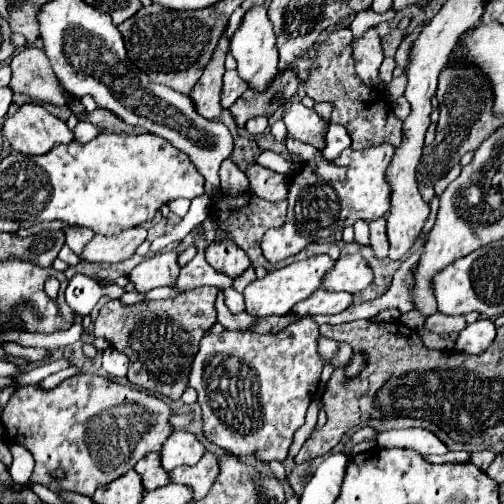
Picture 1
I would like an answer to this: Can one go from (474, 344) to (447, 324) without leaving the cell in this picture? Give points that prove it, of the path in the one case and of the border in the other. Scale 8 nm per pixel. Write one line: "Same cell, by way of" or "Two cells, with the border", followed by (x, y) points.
Two cells, with the border (459, 332), (462, 331), (462, 329), (465, 329), (469, 324), (475, 323), (479, 318), (482, 317)

